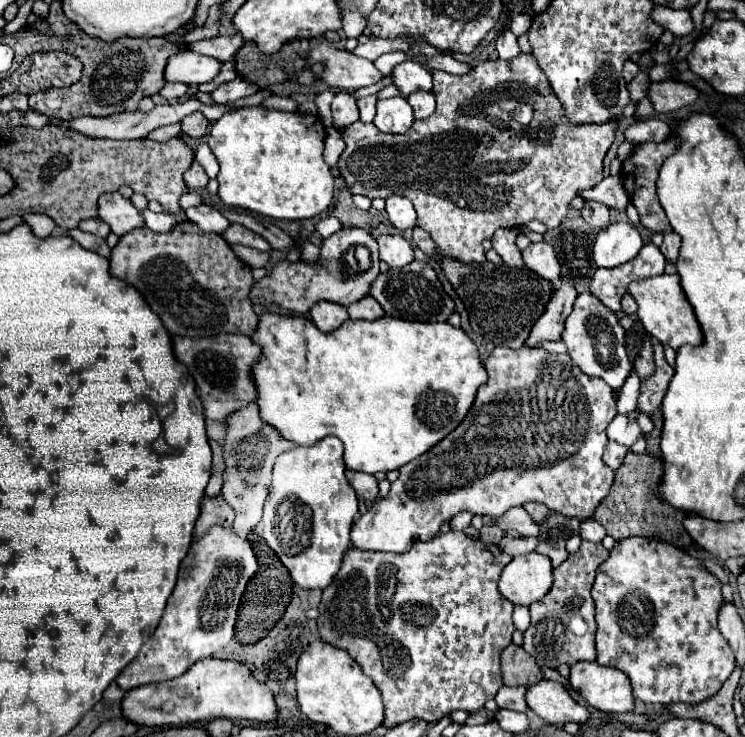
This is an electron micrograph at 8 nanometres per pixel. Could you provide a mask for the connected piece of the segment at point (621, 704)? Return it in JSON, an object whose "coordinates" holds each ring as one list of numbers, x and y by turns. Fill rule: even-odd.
{"coordinates":[[578,661,570,667,570,687,590,707,600,711,634,711,634,697,628,675,614,667]]}

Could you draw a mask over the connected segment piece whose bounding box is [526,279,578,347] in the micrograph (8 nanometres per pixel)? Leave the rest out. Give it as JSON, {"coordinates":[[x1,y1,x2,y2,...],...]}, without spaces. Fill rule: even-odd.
{"coordinates":[[562,279,560,287,554,289,554,295,550,295,550,303,546,303,546,311,540,315,538,323,534,323,526,345,538,347,540,341,560,341,564,321,572,311,576,295,578,293,574,285,568,279]]}

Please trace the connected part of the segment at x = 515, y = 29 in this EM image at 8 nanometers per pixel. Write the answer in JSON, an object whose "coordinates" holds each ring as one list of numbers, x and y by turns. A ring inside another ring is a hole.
{"coordinates":[[526,13,514,15,514,17,512,17,512,21,510,21,510,31,512,31,516,37,520,37,520,35,528,33,530,23,532,23,532,17,530,17,530,15,526,15]]}

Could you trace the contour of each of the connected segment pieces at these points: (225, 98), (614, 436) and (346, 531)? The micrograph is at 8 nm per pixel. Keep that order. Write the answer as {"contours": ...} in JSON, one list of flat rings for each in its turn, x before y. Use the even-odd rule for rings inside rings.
{"contours":[[[234,79,234,81,228,81,228,83,222,83,214,93,212,93,212,99,220,105,226,105,226,103,234,103,238,99,244,99,248,95,254,95,258,91,258,85,256,83,248,83,246,79]],[[636,411,628,415,616,415,614,421,608,425,608,439,616,441,624,447,632,447,638,437,642,437,640,427,636,425]],[[324,437,322,443,312,447,294,447,274,463,272,491,268,493,262,517,262,539,302,589,326,589,348,549,358,499,344,471,342,441,338,437]]]}

